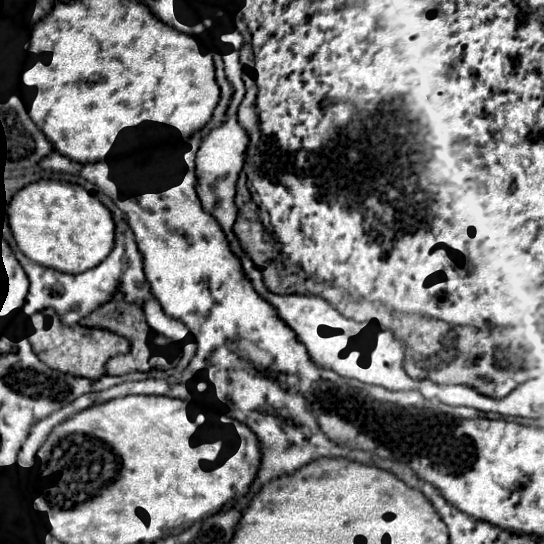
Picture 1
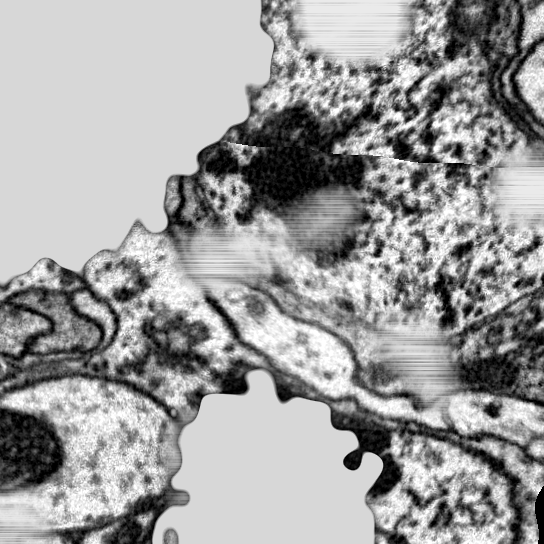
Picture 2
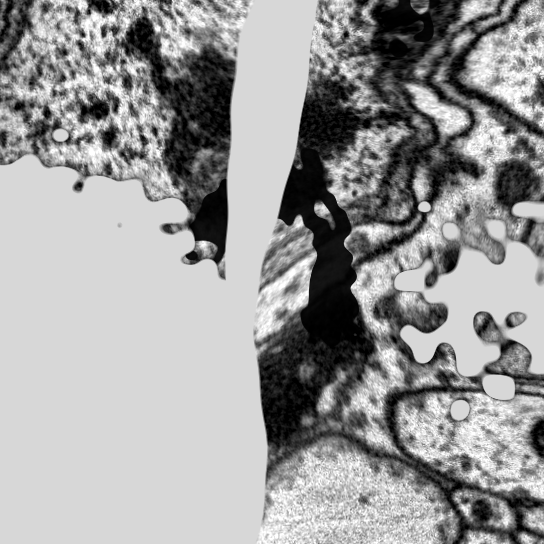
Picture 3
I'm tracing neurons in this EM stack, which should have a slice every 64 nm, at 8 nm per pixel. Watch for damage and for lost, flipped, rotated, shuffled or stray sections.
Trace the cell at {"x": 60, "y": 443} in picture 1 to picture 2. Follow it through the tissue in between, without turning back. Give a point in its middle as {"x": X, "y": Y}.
{"x": 74, "y": 455}

